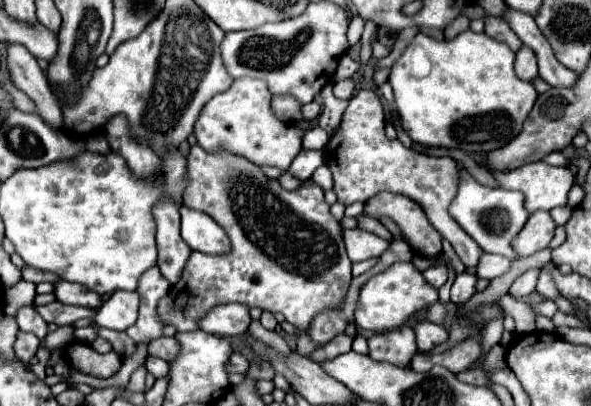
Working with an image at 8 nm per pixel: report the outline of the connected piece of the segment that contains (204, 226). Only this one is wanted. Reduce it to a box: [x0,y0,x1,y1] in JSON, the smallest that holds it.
[179,205,229,253]

